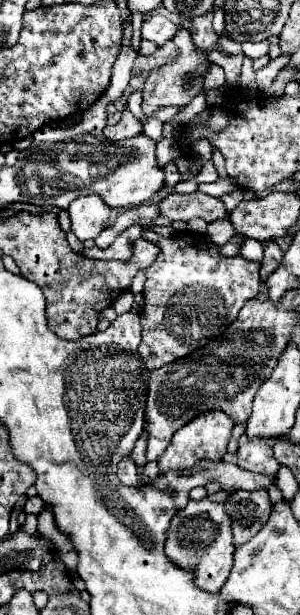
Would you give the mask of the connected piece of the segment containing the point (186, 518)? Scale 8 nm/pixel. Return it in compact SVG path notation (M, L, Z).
M218 491L210 497L204 497L202 501L188 501L188 505L172 517L170 527L166 531L166 543L164 543L166 557L176 567L190 571L194 575L196 585L206 593L220 593L232 571L234 543L232 543L230 517L226 517L224 513L224 499L228 495L230 493L226 491Z

